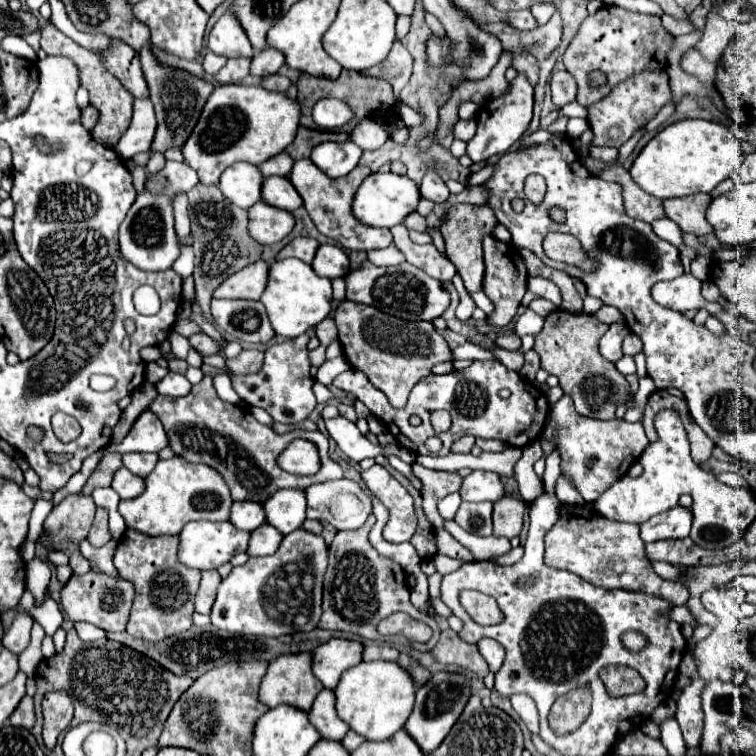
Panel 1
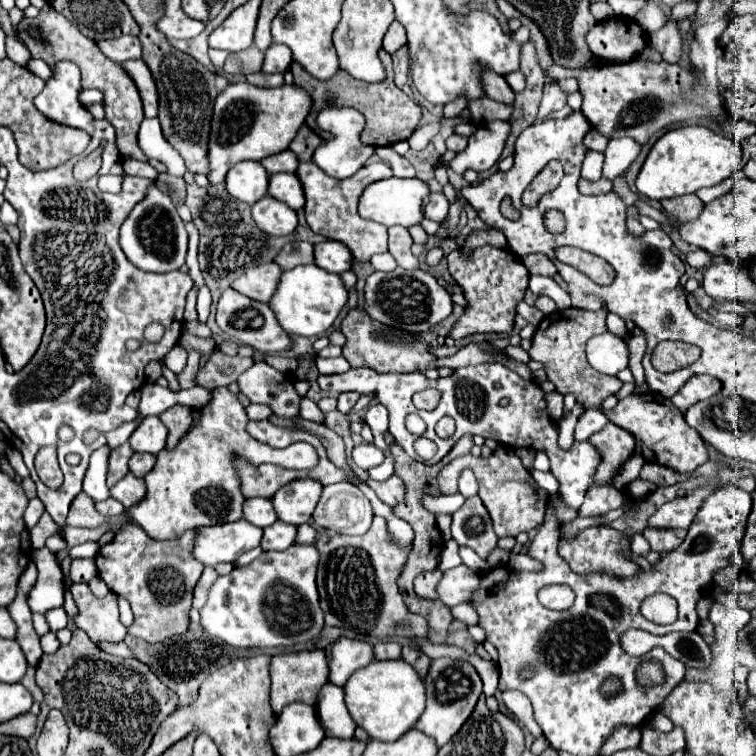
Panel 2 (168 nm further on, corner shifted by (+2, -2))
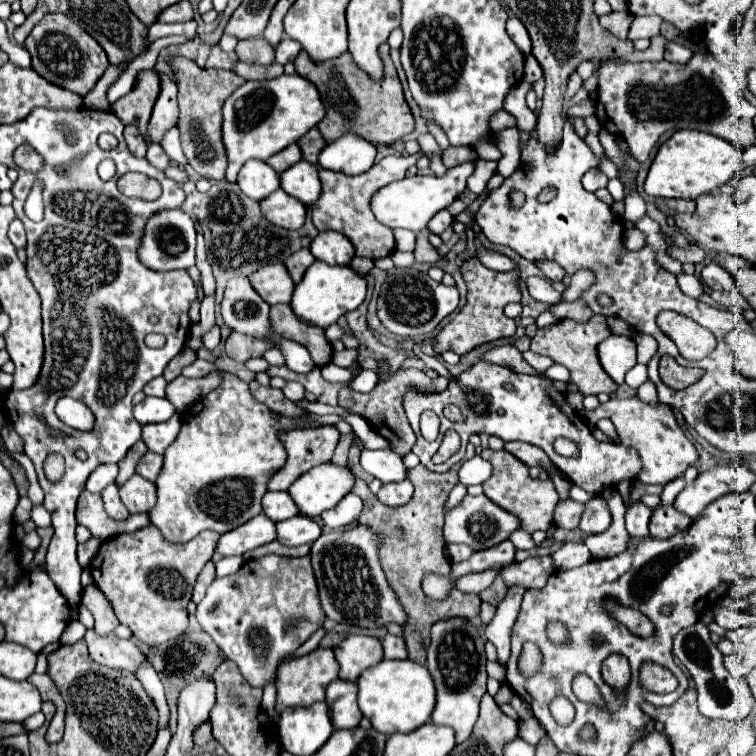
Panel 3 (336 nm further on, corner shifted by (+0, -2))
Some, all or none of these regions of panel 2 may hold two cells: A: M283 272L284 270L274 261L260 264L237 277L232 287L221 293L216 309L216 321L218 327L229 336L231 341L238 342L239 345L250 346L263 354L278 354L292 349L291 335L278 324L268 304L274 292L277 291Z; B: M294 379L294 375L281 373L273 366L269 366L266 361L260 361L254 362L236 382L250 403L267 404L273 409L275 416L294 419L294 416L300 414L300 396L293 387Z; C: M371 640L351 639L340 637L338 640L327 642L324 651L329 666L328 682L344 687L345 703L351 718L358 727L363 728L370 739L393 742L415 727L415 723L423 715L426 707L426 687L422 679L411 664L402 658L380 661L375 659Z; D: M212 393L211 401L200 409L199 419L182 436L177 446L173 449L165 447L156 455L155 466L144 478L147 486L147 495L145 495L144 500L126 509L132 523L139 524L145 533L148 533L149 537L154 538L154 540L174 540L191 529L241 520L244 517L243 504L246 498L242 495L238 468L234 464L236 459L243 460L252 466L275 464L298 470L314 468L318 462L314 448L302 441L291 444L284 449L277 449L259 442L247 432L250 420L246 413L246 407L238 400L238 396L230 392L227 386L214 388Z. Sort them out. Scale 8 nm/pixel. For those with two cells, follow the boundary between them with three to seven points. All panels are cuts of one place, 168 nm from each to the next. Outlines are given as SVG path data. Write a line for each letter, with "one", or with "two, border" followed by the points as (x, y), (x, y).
A: two, border (231, 287), (237, 292), (267, 303)
B: one
C: two, border (374, 660), (357, 669), (343, 684), (344, 686)
D: one

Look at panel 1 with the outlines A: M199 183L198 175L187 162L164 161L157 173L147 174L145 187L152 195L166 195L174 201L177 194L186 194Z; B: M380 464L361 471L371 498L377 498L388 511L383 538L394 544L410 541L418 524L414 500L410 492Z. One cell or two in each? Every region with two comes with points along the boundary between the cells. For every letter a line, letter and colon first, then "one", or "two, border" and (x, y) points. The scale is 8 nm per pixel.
A: one
B: one

